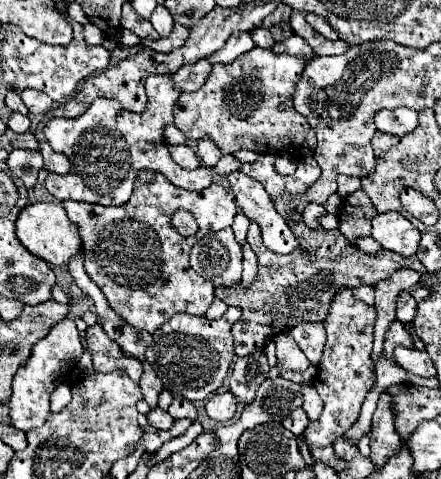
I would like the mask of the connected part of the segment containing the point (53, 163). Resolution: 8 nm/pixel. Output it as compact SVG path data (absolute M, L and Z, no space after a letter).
M41 124L37 126L37 132L35 136L39 138L39 144L41 144L41 156L45 160L45 168L49 172L55 172L55 174L67 174L69 172L69 160L63 156L63 154L57 154L53 148L49 148L49 142L45 140L43 132L41 132Z

